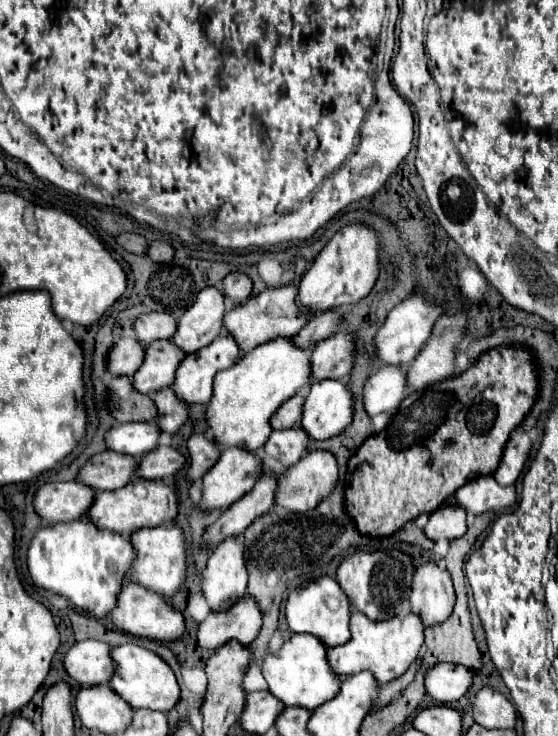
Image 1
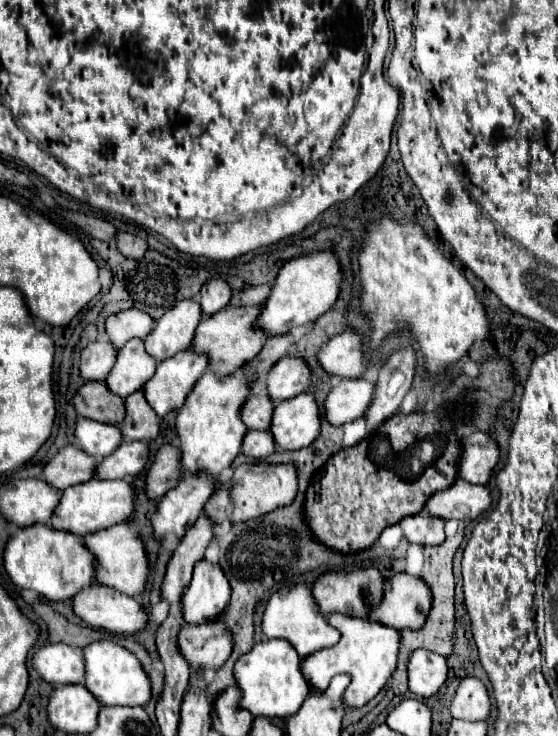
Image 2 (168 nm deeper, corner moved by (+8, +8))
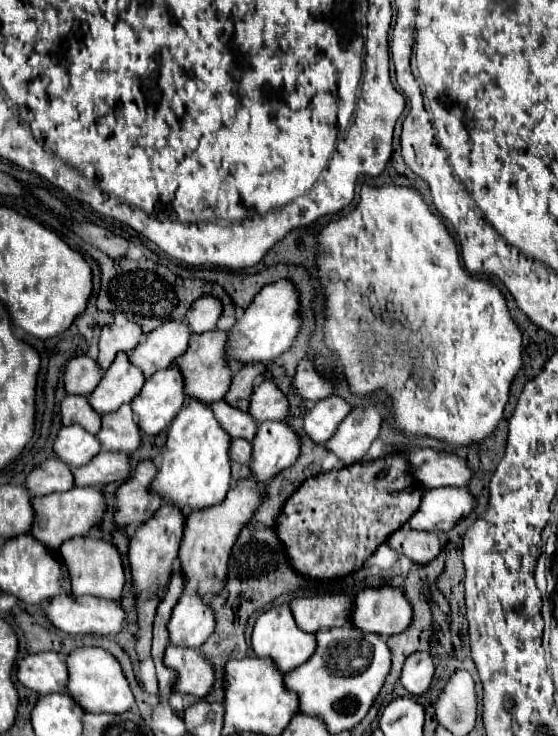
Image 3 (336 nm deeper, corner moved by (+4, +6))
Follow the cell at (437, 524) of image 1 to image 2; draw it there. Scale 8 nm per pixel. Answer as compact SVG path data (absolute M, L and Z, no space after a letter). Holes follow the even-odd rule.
M414 514L400 520L400 528L410 544L436 546L444 542L444 522L424 514Z

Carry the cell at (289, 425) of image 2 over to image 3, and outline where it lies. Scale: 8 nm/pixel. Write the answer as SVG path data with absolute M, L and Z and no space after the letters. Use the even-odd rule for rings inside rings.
M262 422L258 426L258 434L252 440L252 472L260 484L266 484L280 470L292 466L300 456L300 436L288 422Z

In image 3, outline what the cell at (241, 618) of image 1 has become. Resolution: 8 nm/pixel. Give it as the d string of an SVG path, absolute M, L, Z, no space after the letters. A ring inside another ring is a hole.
M168 646L164 656L166 666L174 668L178 672L174 690L194 696L206 696L216 680L216 674L212 670L212 664L200 654L200 650L192 648L180 648L180 646Z

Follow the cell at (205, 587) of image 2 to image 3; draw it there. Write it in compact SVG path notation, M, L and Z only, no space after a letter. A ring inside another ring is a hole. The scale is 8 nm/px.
M182 594L168 622L170 642L200 648L210 638L214 626L216 614L212 614L212 606L206 604L200 594Z

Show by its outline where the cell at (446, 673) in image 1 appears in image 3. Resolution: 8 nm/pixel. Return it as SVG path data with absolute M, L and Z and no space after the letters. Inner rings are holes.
M414 652L402 668L400 682L412 696L428 692L434 678L434 658L430 652Z

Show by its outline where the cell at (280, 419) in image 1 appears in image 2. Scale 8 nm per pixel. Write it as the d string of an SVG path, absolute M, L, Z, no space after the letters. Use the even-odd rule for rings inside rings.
M252 392L240 408L240 420L248 430L266 430L272 422L272 400L266 392Z

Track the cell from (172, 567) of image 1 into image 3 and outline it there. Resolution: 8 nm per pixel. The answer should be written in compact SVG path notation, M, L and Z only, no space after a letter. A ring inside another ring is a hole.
M72 538L72 540L66 540L58 552L70 570L72 594L76 596L90 594L90 596L100 596L108 600L120 600L126 586L126 572L124 572L122 556L112 542L104 538Z

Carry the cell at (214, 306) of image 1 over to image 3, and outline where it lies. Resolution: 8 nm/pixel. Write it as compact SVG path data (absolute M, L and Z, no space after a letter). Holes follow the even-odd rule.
M172 320L164 322L156 330L144 336L144 340L132 350L130 362L138 366L144 376L152 376L156 370L170 368L176 358L188 350L188 340L192 332L186 322Z

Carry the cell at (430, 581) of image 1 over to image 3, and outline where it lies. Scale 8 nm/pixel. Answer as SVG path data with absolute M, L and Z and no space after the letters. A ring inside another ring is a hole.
M398 586L366 588L354 598L352 622L362 632L400 634L412 624L412 604Z

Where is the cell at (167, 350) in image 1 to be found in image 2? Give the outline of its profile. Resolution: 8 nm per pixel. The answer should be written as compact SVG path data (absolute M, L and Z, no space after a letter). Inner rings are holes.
M130 340L118 350L114 368L106 376L106 386L112 394L124 398L142 388L146 380L156 372L156 360L144 352L142 340Z

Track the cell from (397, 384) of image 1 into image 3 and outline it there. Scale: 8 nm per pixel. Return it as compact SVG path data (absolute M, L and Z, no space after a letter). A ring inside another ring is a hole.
M328 396L308 410L304 430L314 442L326 444L350 410L352 406L342 396Z

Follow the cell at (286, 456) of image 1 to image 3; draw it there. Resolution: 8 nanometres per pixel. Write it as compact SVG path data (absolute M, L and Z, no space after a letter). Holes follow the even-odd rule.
M244 438L232 440L230 452L232 452L232 460L236 460L236 462L250 464L250 460L252 460L252 444L248 440L244 440Z

